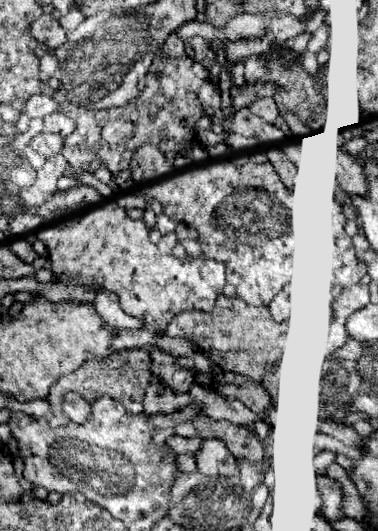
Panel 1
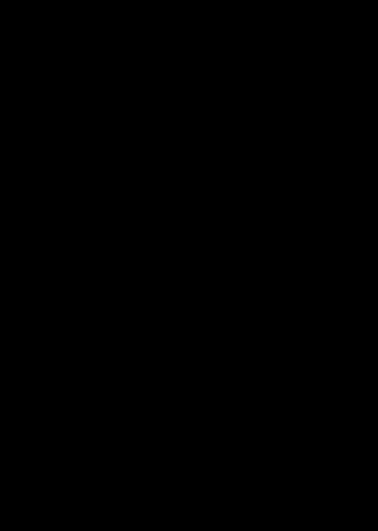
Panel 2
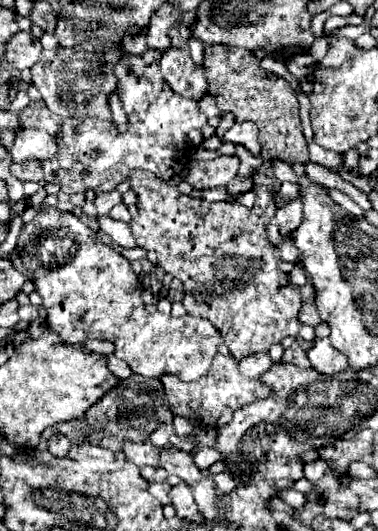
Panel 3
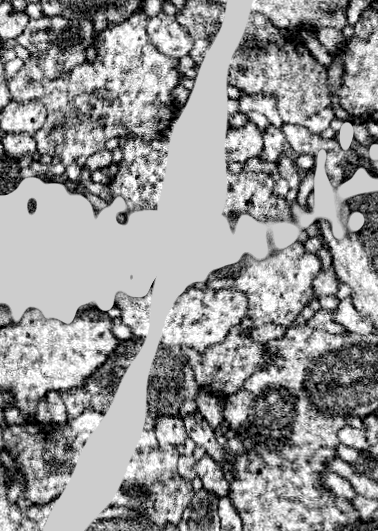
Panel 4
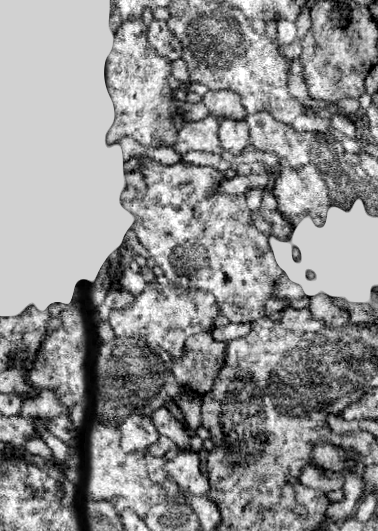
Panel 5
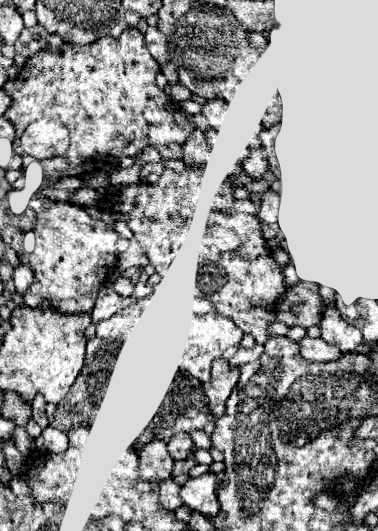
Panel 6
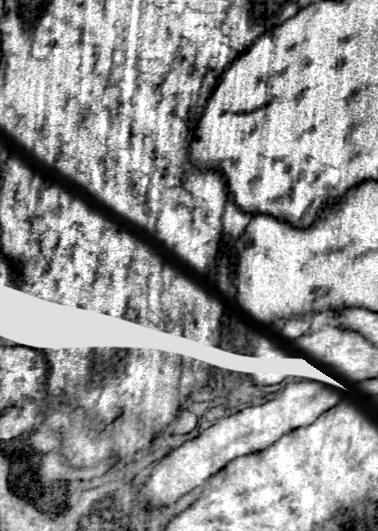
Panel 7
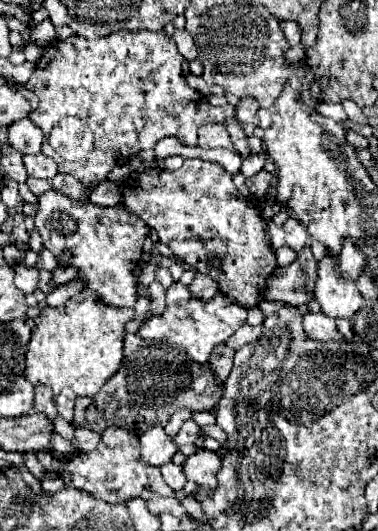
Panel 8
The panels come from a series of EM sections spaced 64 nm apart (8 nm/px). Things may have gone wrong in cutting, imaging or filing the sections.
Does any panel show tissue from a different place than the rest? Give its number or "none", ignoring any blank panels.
7

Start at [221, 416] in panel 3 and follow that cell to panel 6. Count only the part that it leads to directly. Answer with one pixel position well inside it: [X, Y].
[223, 381]

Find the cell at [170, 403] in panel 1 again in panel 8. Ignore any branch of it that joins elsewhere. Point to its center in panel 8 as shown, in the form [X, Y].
[157, 449]

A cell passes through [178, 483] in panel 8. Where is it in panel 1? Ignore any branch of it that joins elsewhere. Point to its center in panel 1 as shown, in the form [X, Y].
[183, 445]

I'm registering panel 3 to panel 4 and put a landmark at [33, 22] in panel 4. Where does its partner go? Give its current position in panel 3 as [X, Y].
[45, 53]

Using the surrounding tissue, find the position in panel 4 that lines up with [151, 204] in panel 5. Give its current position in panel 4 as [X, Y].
[148, 193]

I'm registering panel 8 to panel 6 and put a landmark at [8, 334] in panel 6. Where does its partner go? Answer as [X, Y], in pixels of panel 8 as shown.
[35, 331]

